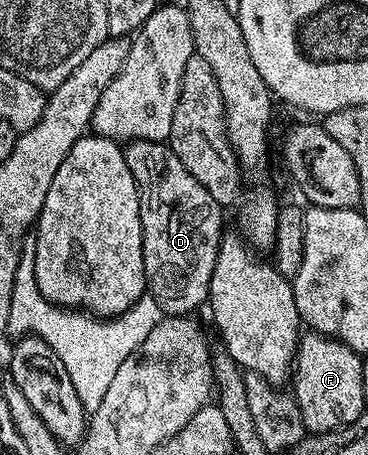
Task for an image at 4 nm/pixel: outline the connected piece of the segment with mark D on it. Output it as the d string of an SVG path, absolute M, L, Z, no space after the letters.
M132 141L126 146L125 152L129 171L137 183L137 191L139 192L139 214L141 215L141 231L143 232L143 266L147 280L146 292L157 303L160 314L172 317L194 314L196 312L194 309L202 301L204 304L209 297L209 283L213 279L213 267L217 263L217 251L225 232L225 226L223 226L224 206L219 205L217 199L213 199L213 195L209 195L209 191L205 187L201 187L201 183L197 183L197 179L193 179L193 175L189 175L189 171L185 171L185 163L181 163L181 159L177 159L177 155L171 150L170 144L162 141Z

